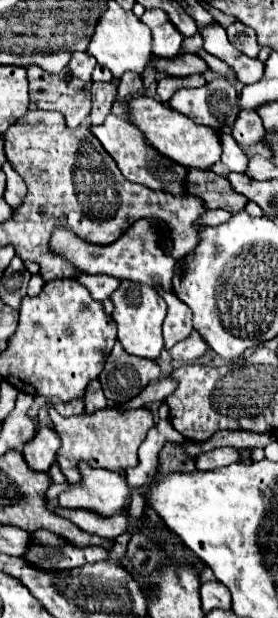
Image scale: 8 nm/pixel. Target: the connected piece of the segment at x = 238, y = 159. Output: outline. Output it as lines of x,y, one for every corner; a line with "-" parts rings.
222,132
220,134
220,144
222,144
222,162
232,170
232,172
244,172
248,156
242,152
242,148
236,144
232,134

